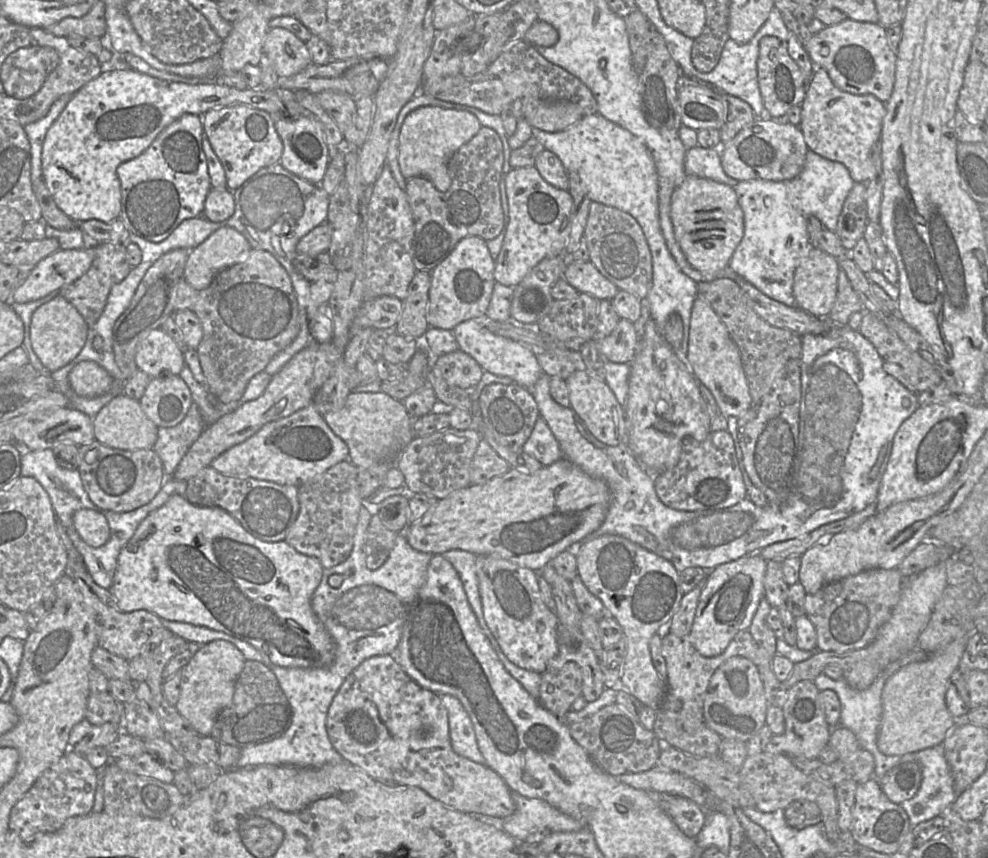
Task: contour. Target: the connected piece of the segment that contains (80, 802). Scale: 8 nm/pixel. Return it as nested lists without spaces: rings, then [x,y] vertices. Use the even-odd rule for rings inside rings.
[[[68,749],[13,806],[9,817],[9,830],[18,833],[22,840],[37,833],[56,832],[68,818],[92,812],[98,784],[99,771],[91,766],[85,756]]]

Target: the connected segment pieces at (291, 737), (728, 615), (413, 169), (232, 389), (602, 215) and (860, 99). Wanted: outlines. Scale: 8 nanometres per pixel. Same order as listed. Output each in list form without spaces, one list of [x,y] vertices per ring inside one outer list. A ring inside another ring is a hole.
[[[405,486],[401,488],[381,489],[376,494],[374,494],[370,499],[364,501],[364,505],[360,509],[360,512],[359,512],[358,521],[357,521],[354,538],[353,538],[353,547],[352,547],[349,557],[344,562],[330,568],[325,568],[323,571],[322,580],[311,597],[311,607],[312,607],[313,612],[317,616],[317,618],[324,625],[324,627],[327,629],[327,631],[329,632],[329,634],[331,635],[332,639],[335,642],[336,655],[335,655],[334,661],[329,666],[323,667],[323,668],[285,668],[285,667],[275,666],[270,662],[267,656],[260,653],[256,648],[224,632],[212,630],[206,627],[195,626],[195,625],[184,623],[184,622],[162,620],[162,623],[165,629],[171,631],[175,635],[188,641],[190,644],[205,645],[215,640],[223,640],[223,641],[232,643],[245,657],[246,663],[236,681],[235,692],[233,695],[232,702],[229,706],[222,709],[217,715],[214,726],[213,726],[213,730],[210,736],[214,738],[215,740],[225,743],[227,745],[235,746],[235,747],[238,747],[239,749],[246,748],[246,755],[244,756],[243,763],[248,762],[248,768],[254,768],[254,767],[259,767],[259,766],[264,766],[264,765],[296,766],[299,768],[320,768],[326,764],[333,764],[333,763],[338,763],[338,762],[343,761],[342,756],[332,746],[330,739],[328,737],[328,734],[327,734],[326,720],[327,720],[327,714],[328,714],[328,710],[331,705],[331,702],[333,698],[335,697],[336,693],[338,692],[339,688],[345,681],[345,679],[348,677],[348,675],[355,668],[357,668],[362,662],[374,656],[384,656],[384,655],[391,656],[392,653],[398,648],[399,643],[401,641],[403,629],[409,617],[410,611],[416,600],[419,590],[425,583],[428,564],[432,558],[431,554],[419,552],[413,549],[409,545],[403,533],[398,533],[395,537],[393,546],[390,549],[389,556],[386,562],[380,568],[376,570],[370,570],[366,565],[365,541],[366,541],[367,529],[369,527],[372,515],[375,514],[376,509],[378,509],[377,505],[379,505],[382,501],[384,501],[387,498],[390,498],[393,496],[409,496],[410,494],[415,494],[415,493],[410,493]]]
[[[754,553],[708,570],[695,619],[687,636],[702,656],[721,654],[738,632],[748,630],[761,600],[765,597],[763,580],[766,568],[767,561]]]
[[[424,106],[410,112],[404,119],[398,144],[398,160],[402,175],[406,178],[429,179],[441,192],[451,186],[447,163],[451,156],[470,141],[482,127],[478,118],[468,111]]]
[[[251,250],[249,256],[244,261],[237,263],[231,267],[228,267],[221,272],[219,272],[216,277],[213,279],[212,283],[203,290],[197,290],[188,284],[185,280],[181,280],[174,292],[174,312],[181,310],[190,310],[194,312],[197,317],[200,319],[203,336],[200,341],[200,344],[197,347],[197,355],[202,368],[203,374],[206,378],[206,388],[211,396],[216,398],[218,401],[223,403],[231,403],[240,401],[242,398],[245,388],[249,380],[256,375],[264,371],[271,359],[288,347],[296,338],[299,333],[299,305],[297,301],[296,294],[294,292],[291,278],[285,268],[275,259],[275,257],[264,251],[264,250]]]
[[[592,202],[584,230],[584,239],[589,251],[589,262],[605,278],[640,300],[646,298],[653,283],[652,255],[641,226],[630,214]]]
[[[816,67],[801,104],[801,121],[798,127],[810,151],[825,159],[842,163],[855,183],[868,183],[877,176],[877,169],[871,159],[873,147],[879,143],[886,104],[873,95],[853,95],[837,88],[824,68]]]

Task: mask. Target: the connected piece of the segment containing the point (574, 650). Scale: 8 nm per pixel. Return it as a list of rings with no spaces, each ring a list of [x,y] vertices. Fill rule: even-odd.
[[[558,625],[557,652],[546,671],[559,670],[569,662],[576,663],[581,669],[581,697],[588,703],[597,700],[605,689],[603,657],[597,658],[578,625]]]

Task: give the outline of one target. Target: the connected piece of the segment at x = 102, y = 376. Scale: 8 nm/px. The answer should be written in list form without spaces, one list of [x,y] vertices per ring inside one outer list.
[[[80,361],[69,373],[73,392],[82,397],[94,397],[110,390],[114,378],[94,361]]]

